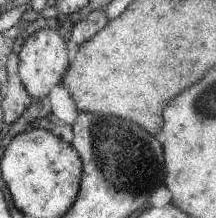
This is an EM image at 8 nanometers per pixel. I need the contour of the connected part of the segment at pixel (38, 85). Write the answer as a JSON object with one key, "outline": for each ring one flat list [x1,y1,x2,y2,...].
{"outline":[[50,28,34,32,25,39,19,55,19,76,28,95,32,99,41,100,48,96,50,89,63,81,63,75,68,69,68,48,61,33]]}

